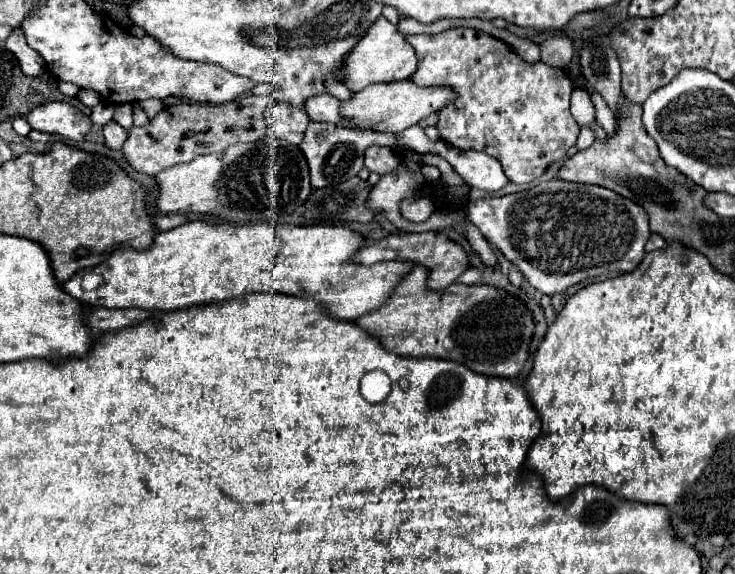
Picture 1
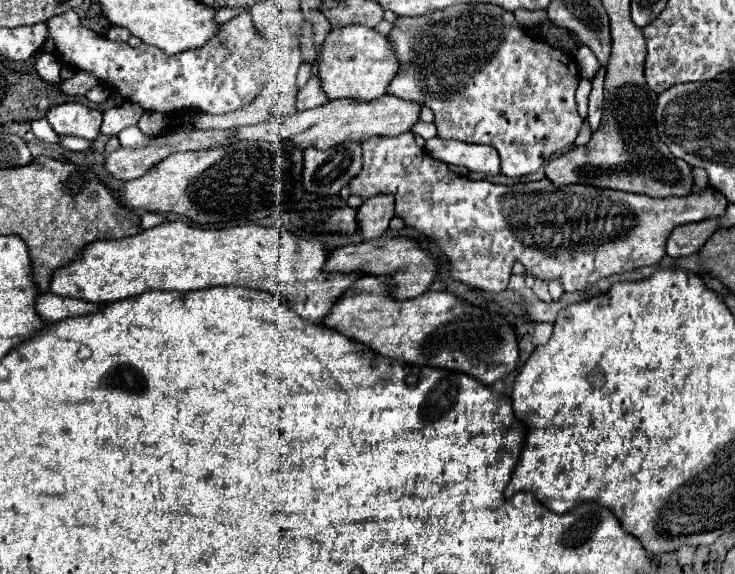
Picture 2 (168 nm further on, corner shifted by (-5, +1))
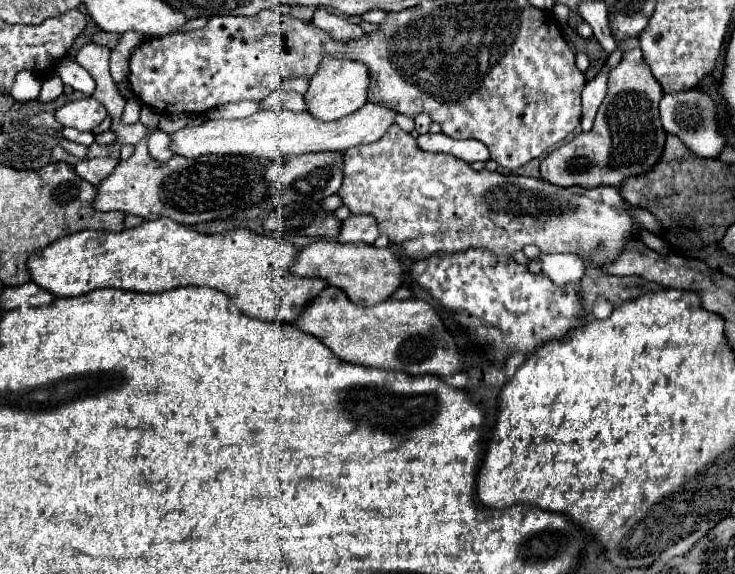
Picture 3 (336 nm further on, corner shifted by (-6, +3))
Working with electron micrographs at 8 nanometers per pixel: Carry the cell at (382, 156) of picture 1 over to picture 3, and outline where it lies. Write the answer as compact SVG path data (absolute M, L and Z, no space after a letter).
M392 126L388 134L384 134L374 144L346 150L344 184L338 194L342 196L342 202L352 210L352 214L376 216L380 234L386 234L390 242L400 244L404 248L404 254L416 260L434 256L450 258L454 254L460 254L460 250L468 248L486 250L496 258L504 256L512 260L516 248L534 244L540 248L542 254L552 252L578 254L586 270L604 268L622 254L622 250L630 240L638 240L632 230L640 224L628 212L642 210L640 206L632 206L630 202L626 202L620 190L612 186L560 188L542 178L500 174L490 172L486 168L476 172L468 168L466 162L450 154L432 154L418 150L416 140L398 126Z

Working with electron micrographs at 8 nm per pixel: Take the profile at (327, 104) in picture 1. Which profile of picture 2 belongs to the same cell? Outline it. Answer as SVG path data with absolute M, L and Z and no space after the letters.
M313 68L313 78L297 92L297 110L309 110L309 108L321 106L325 102L327 102L327 96L321 90L321 84L317 80L317 70Z

